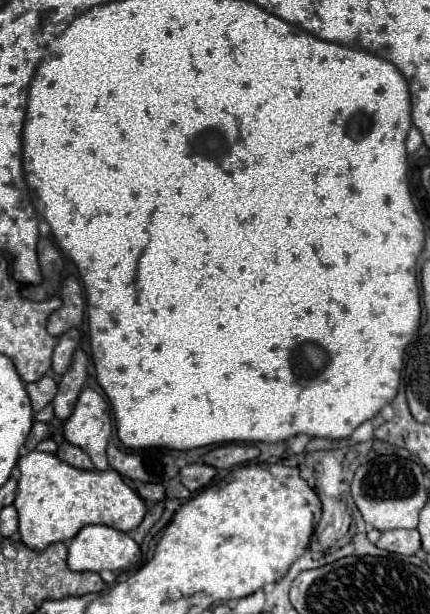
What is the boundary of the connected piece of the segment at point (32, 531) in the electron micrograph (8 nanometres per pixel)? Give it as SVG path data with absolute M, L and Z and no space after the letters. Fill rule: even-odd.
M29 452L17 462L21 470L17 498L19 534L31 550L45 550L49 544L71 540L87 524L105 524L121 532L137 528L147 512L145 502L123 482L115 470L79 470L61 462L55 454Z

